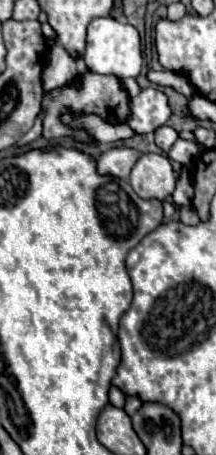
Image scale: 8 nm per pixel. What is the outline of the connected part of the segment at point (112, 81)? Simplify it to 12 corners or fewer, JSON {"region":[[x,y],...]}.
{"region":[[87,70],[45,90],[43,138],[95,140],[61,116],[97,114],[109,124],[131,116],[117,76]]}

